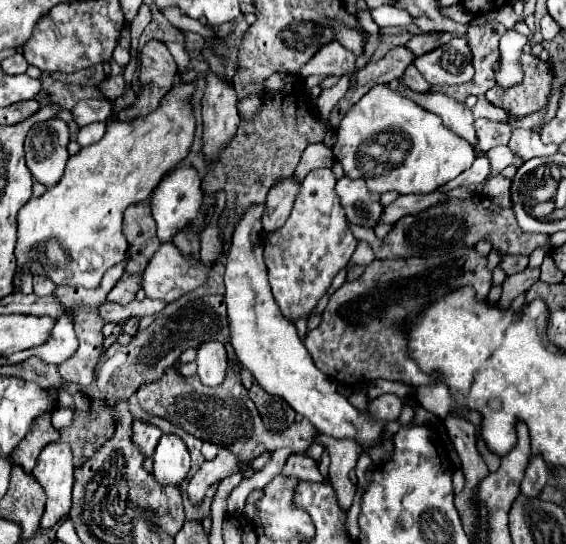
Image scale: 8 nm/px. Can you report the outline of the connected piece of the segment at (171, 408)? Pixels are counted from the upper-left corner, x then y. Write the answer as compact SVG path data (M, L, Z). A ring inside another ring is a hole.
M229 359L227 377L225 377L223 385L211 389L211 387L203 385L197 379L197 375L181 377L181 375L175 375L175 367L169 367L163 373L163 379L159 379L159 383L151 383L147 387L141 387L137 391L137 399L139 399L145 413L149 413L153 417L167 419L167 421L183 427L187 433L203 439L203 441L209 441L209 443L215 443L219 447L229 449L237 457L239 463L247 463L247 461L259 457L261 453L275 451L279 447L291 447L295 453L303 453L313 443L313 439L317 435L315 427L307 419L303 419L303 421L293 423L289 427L289 437L271 433L263 425L263 421L257 413L257 407L249 399L247 389L241 383L239 371L241 371L239 363ZM305 437L307 437L307 447L305 447Z

